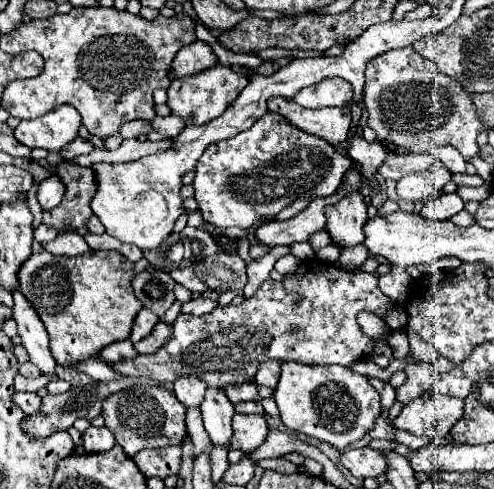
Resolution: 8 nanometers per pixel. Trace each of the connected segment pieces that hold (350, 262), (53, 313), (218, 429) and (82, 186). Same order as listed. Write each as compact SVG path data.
M364 245L346 247L346 249L342 251L342 255L338 257L336 265L342 267L342 269L346 269L346 271L354 271L354 269L360 267L360 263L362 263L368 255L370 255L370 253L368 253L368 249L366 249Z
M48 251L32 253L18 277L18 289L46 325L52 357L62 367L98 357L102 347L128 339L134 317L142 309L132 291L134 263L116 251L88 251L78 257L58 257Z
M208 387L204 401L200 405L200 411L202 411L202 419L204 419L204 429L208 431L212 443L228 449L228 441L232 437L230 419L234 415L234 405L226 397L224 389Z
M58 163L58 179L64 183L66 193L58 207L44 211L44 223L64 233L64 227L74 227L78 235L86 235L86 221L92 217L90 201L96 193L96 179L90 167L78 167L76 163Z

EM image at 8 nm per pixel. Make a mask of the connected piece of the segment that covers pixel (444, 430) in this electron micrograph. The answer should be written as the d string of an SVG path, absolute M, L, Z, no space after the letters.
M428 389L422 397L404 405L402 413L394 419L394 425L412 435L438 441L446 437L456 421L462 417L464 401L442 395L436 389Z

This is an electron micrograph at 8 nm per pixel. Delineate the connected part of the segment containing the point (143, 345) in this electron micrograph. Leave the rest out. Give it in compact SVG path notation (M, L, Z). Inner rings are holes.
M160 321L156 325L156 329L152 329L152 333L148 337L144 337L144 341L136 343L136 351L142 353L142 355L144 353L156 353L166 343L166 339L170 337L170 333L172 333L172 327Z

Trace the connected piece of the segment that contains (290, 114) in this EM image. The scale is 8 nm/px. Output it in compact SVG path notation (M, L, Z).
M274 97L270 101L270 111L282 115L290 125L298 127L304 133L316 135L332 145L346 141L348 129L352 123L352 115L346 107L330 107L330 109L304 109L294 101L286 101Z

